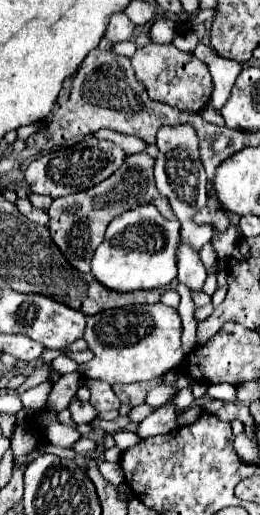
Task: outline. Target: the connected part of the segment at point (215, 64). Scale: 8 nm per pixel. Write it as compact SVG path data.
M201 45L193 51L201 61L207 63L209 67L209 73L213 77L213 93L211 93L211 105L219 111L225 101L229 99L229 93L231 93L231 87L235 85L235 79L237 75L241 73L241 65L235 63L235 61L227 61L223 57L219 57L217 53L213 53L207 45Z

